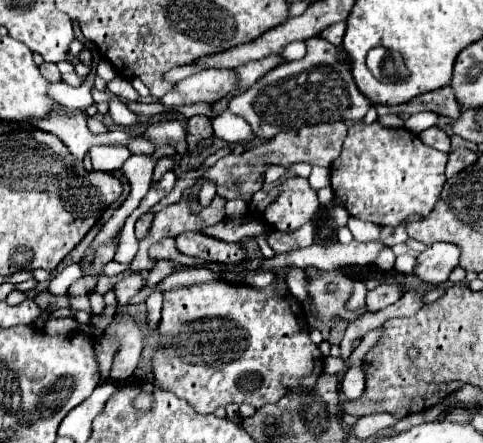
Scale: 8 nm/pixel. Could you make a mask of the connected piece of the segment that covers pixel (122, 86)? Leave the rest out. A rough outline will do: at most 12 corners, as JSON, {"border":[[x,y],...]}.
{"border":[[115,78],[107,86],[121,100],[137,100],[135,88],[125,78]]}

